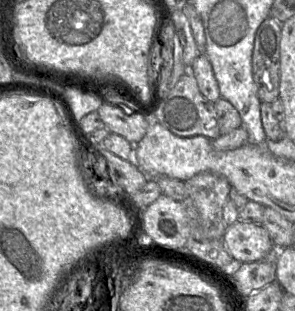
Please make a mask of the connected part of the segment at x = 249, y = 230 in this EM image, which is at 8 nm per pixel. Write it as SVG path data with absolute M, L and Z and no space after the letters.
M239 219L227 227L222 240L232 258L240 264L270 258L276 248L262 224Z

